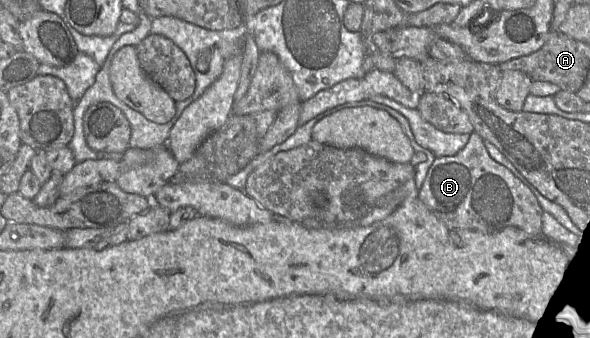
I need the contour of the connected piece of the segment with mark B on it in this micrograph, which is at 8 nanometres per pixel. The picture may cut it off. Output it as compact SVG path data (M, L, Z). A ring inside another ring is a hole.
M476 132L470 134L468 143L457 154L435 158L418 197L450 228L492 234L514 226L530 234L542 234L544 210L536 196L512 172L492 159L483 138Z

